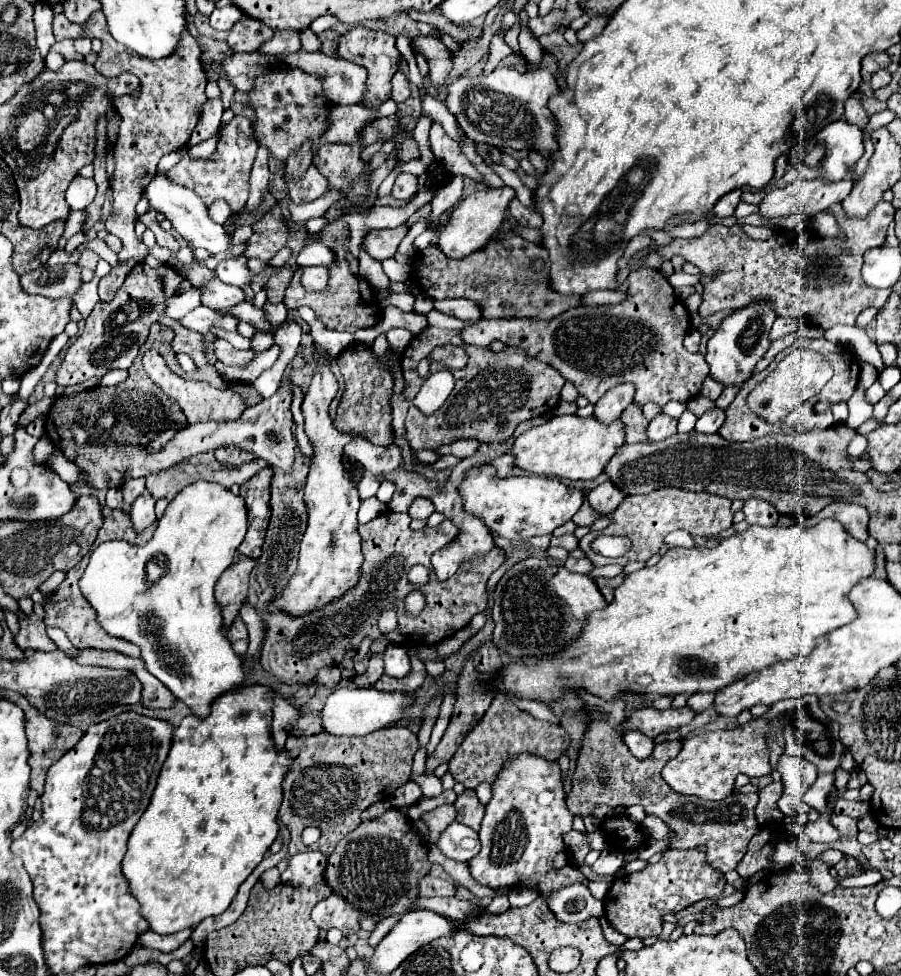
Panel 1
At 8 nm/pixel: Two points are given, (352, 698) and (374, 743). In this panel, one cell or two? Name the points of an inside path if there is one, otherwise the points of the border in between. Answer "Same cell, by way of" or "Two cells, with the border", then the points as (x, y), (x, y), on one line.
Two cells, with the border (323, 732), (337, 736), (361, 737), (364, 735), (369, 735), (374, 731), (379, 731), (388, 728), (389, 726), (397, 726)

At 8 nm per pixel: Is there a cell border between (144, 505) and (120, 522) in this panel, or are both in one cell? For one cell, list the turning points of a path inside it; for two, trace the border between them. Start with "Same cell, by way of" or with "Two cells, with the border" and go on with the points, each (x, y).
Two cells, with the border (129, 515), (131, 517), (131, 524), (133, 528), (139, 532), (146, 529), (146, 527), (149, 527), (152, 523), (156, 523)

